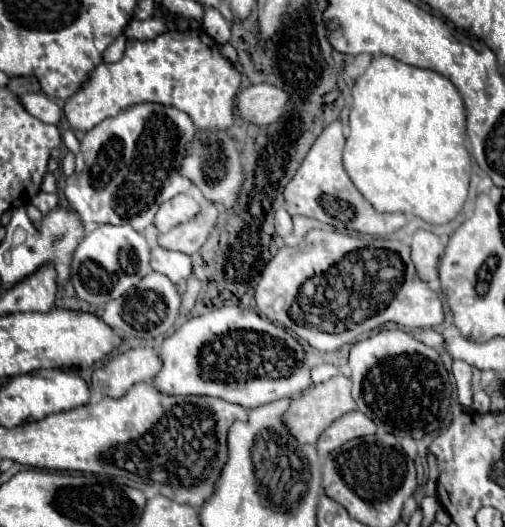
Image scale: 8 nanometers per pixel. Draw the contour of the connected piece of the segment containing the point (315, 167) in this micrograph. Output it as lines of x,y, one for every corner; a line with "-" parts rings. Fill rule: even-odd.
332,121
322,135
314,141
312,149
308,151
306,159
302,161
300,169
296,171
296,177
286,185
284,199
288,205
290,215
306,215
312,219
318,219
322,223
342,225
346,231
360,231
372,237
388,237
400,227
406,225
406,215
402,213
378,213
354,187
348,173
342,167
342,149
344,149
344,133
342,123

